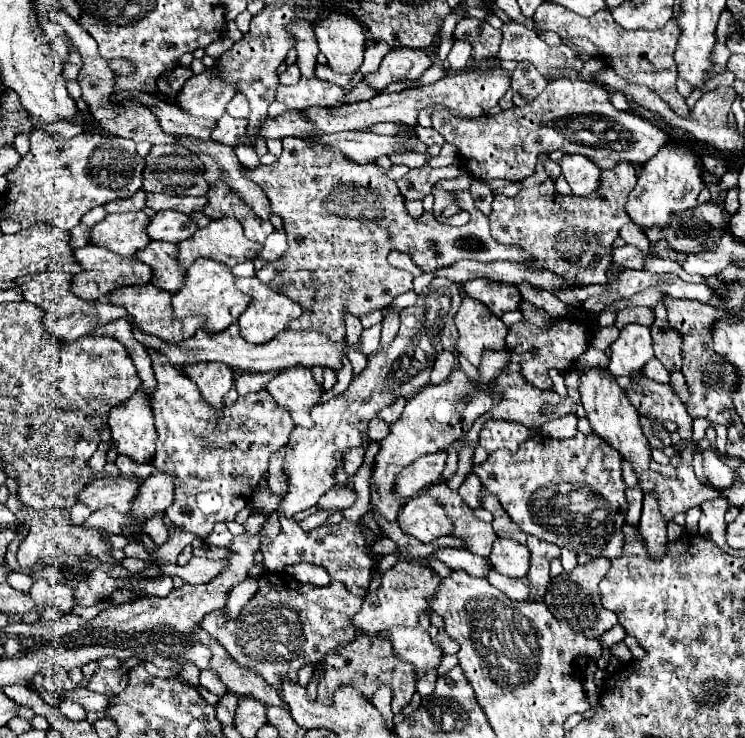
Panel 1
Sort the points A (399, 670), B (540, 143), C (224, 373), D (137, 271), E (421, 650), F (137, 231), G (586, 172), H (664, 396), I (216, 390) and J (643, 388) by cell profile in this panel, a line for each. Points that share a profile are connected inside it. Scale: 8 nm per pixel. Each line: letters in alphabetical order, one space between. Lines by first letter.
A
B
C I
D
E
F
G
H J

